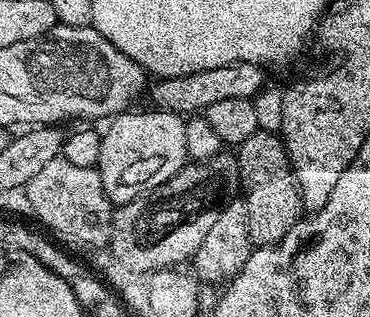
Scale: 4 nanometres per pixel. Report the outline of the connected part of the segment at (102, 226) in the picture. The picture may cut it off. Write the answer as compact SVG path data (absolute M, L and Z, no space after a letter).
M62 155L50 159L42 168L35 170L27 178L26 194L28 193L28 205L36 212L36 217L41 221L43 228L49 234L58 233L64 237L63 240L74 240L79 245L92 245L93 243L104 242L105 233L108 232L108 223L113 211L113 202L109 201L106 191L102 187L102 179L96 169L86 167L74 167Z

